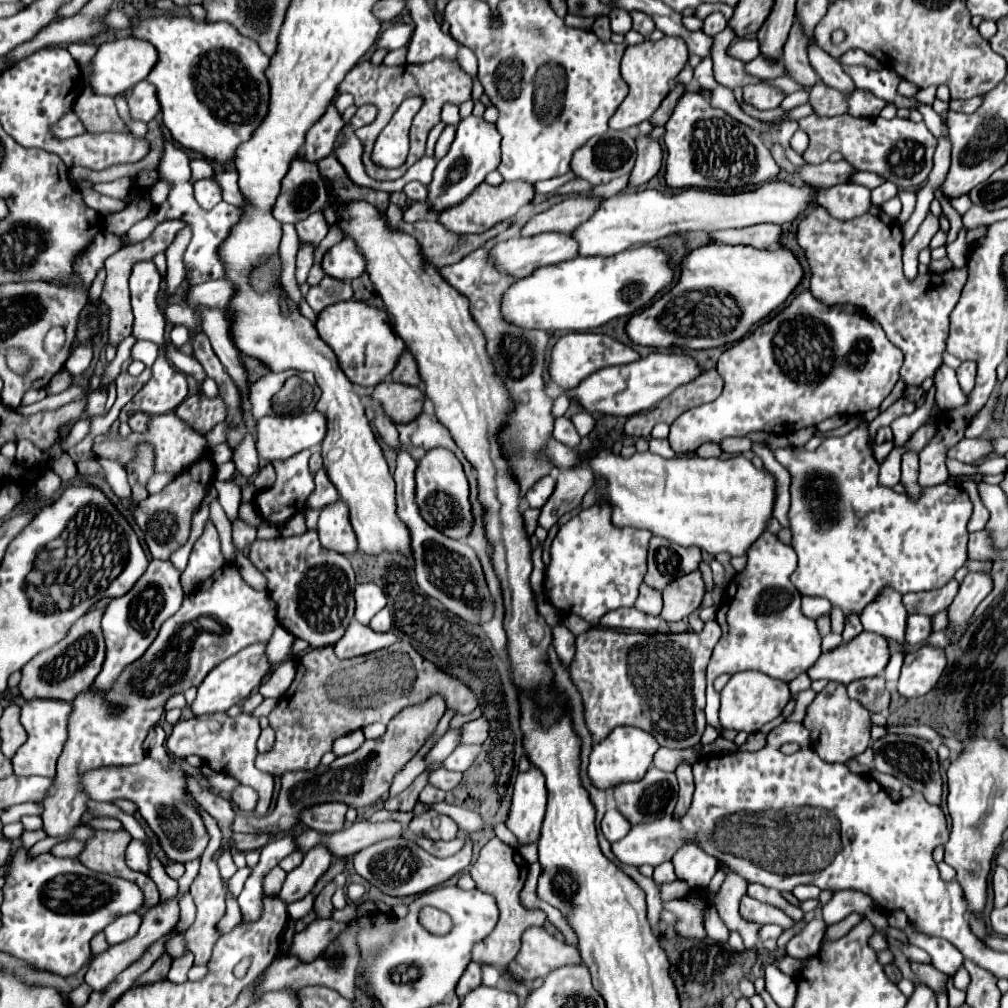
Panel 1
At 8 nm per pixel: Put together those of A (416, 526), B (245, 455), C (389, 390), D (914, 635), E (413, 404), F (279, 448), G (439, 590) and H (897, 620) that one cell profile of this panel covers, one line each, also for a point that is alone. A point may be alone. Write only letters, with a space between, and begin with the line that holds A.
A G
B
C E
D
F
H

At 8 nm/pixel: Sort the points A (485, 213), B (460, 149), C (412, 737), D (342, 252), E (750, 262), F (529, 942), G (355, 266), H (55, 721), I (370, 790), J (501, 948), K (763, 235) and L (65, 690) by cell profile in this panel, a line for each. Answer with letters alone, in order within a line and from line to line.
A
B
C I
D G
E
F
H
J
K
L

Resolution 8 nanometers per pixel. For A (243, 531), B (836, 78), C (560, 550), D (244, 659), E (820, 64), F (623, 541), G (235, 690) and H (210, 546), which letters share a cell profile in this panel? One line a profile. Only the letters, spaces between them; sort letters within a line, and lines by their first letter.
A
B E
C F
D G
H

